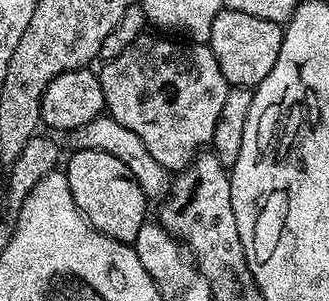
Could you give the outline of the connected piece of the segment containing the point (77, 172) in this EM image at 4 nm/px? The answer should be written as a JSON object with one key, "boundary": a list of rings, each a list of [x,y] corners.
{"boundary":[[[85,149],[72,150],[70,154],[71,160],[67,167],[65,163],[65,174],[73,193],[73,201],[83,218],[102,235],[108,235],[122,243],[134,244],[141,225],[148,218],[149,206],[147,194],[143,192],[139,182],[129,173],[129,169],[125,169],[125,165],[121,165],[121,161],[117,161],[117,157],[109,157],[109,153]]]}

